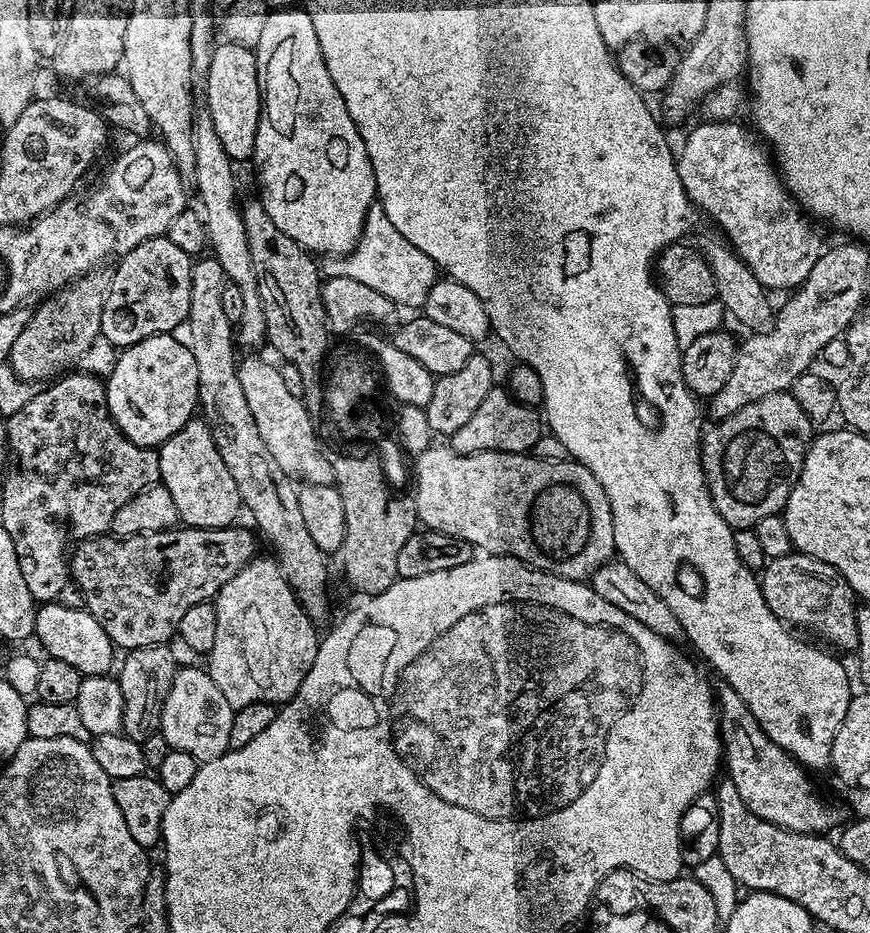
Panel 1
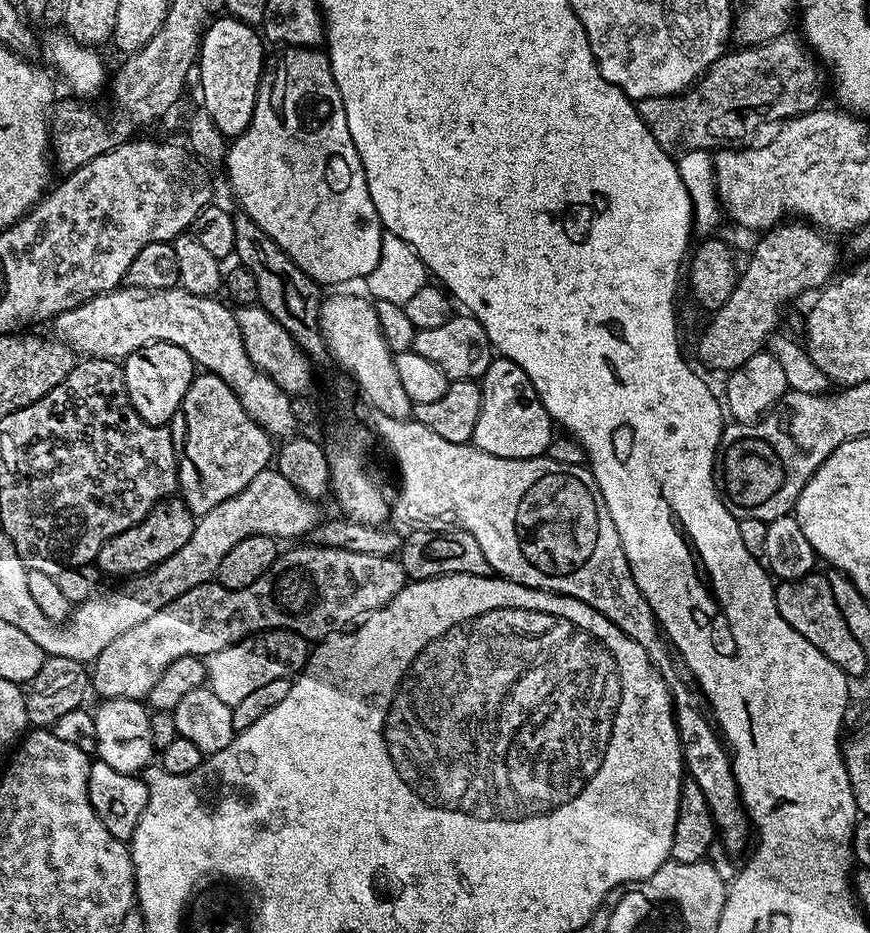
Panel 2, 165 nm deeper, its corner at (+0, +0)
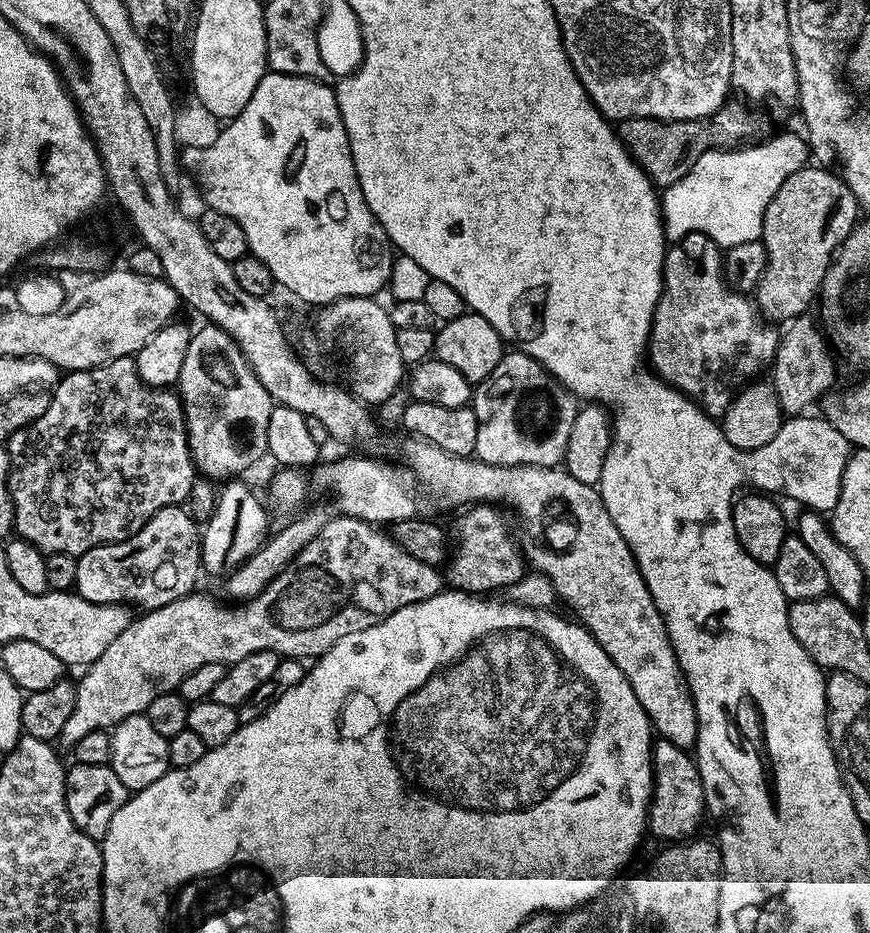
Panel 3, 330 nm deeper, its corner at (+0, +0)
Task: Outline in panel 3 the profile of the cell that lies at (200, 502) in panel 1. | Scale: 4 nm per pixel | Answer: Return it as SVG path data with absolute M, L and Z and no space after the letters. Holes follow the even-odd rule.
M205 323L204 328L196 328L190 338L190 346L186 350L186 359L182 361L182 374L178 381L178 395L180 403L184 405L184 421L188 427L188 445L192 451L192 463L207 479L213 482L227 482L233 478L239 477L240 472L247 470L251 464L256 464L260 460L260 455L263 457L268 450L266 442L266 426L270 426L270 414L274 407L272 395L266 390L266 386L262 386L262 382L258 380L254 374L254 370L250 366L250 362L242 354L242 350L238 346L238 342L230 334L226 334L226 330L216 327L215 324Z

